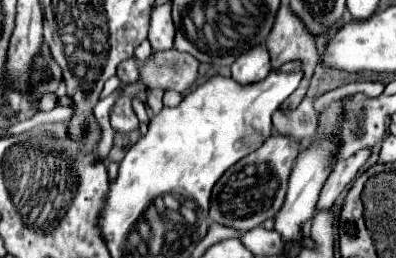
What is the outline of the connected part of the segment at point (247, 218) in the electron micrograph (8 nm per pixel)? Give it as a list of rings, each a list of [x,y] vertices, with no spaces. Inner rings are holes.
[[[271,135],[257,151],[237,161],[237,165],[233,165],[233,169],[229,169],[229,173],[225,173],[221,181],[217,181],[217,185],[213,187],[209,217],[215,223],[233,227],[241,233],[261,225],[265,219],[275,217],[283,205],[287,179],[299,151],[299,141],[291,141],[285,135]]]

